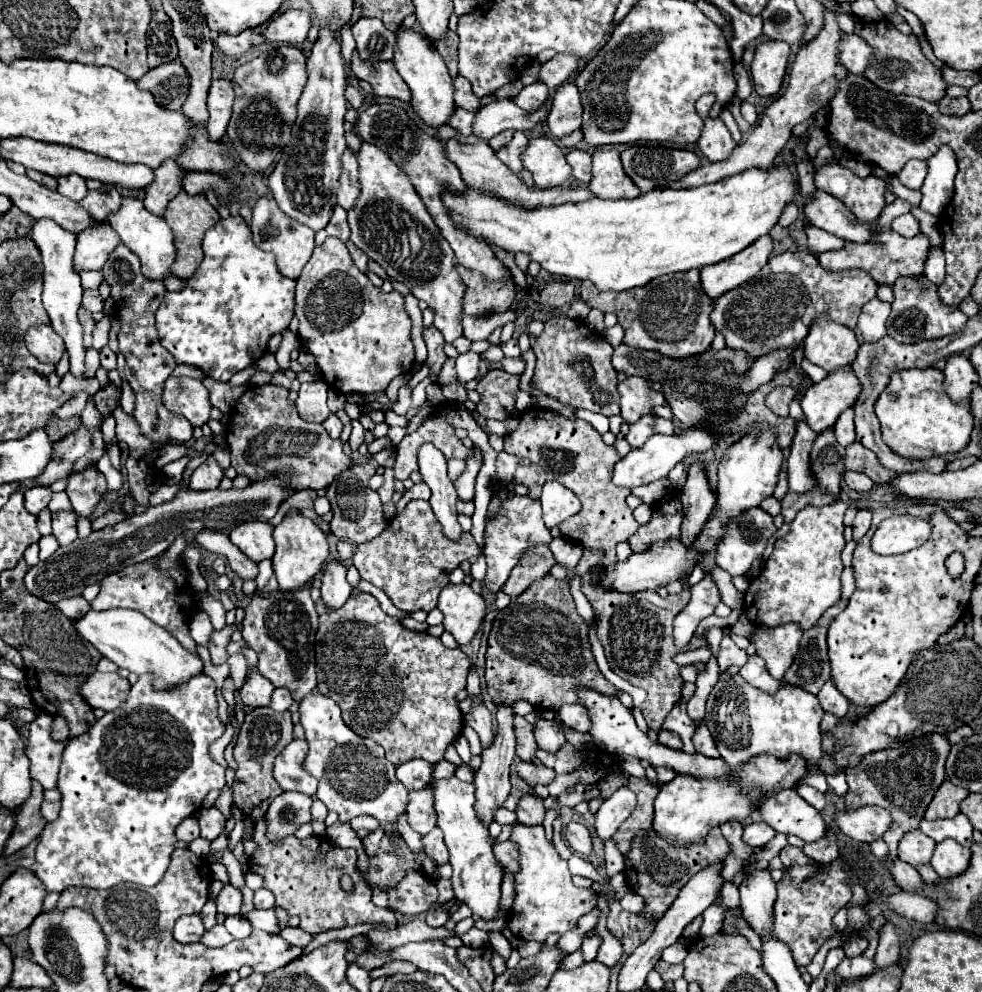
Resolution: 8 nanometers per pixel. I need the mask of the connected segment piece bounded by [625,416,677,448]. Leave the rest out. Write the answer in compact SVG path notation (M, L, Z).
M645 416L629 428L631 430L625 436L625 440L631 444L631 448L641 448L653 434L672 435L677 432L673 420L659 418L659 416Z

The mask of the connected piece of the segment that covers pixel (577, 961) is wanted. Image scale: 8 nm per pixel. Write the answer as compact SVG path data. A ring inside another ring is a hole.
M577 950L577 952L569 954L569 956L565 956L559 968L561 968L561 970L573 970L573 968L577 968L577 966L581 966L581 964L583 964L583 956L581 956L581 950Z

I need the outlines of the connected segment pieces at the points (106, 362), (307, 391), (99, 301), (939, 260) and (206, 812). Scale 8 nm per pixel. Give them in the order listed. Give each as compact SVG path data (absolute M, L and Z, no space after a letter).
M109 346L101 348L101 366L107 368L107 370L113 370L115 362L117 362L117 354Z
M315 380L315 382L301 384L299 398L295 400L297 410L301 412L301 418L315 420L315 422L323 422L325 416L329 416L327 390L329 388L327 388L327 384L323 380Z
M85 290L83 308L89 312L103 312L105 310L105 300L101 298L99 290Z
M937 246L929 248L923 276L929 278L933 284L941 284L943 282L943 278L945 278L945 256L943 256L941 248L937 248Z
M213 806L201 808L197 814L197 822L201 826L201 836L205 836L207 840L215 840L225 826L225 816Z

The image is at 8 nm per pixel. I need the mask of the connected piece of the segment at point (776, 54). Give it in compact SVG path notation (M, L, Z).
M767 40L755 48L755 58L751 62L751 76L757 94L773 96L779 92L789 56L791 46L783 40Z

